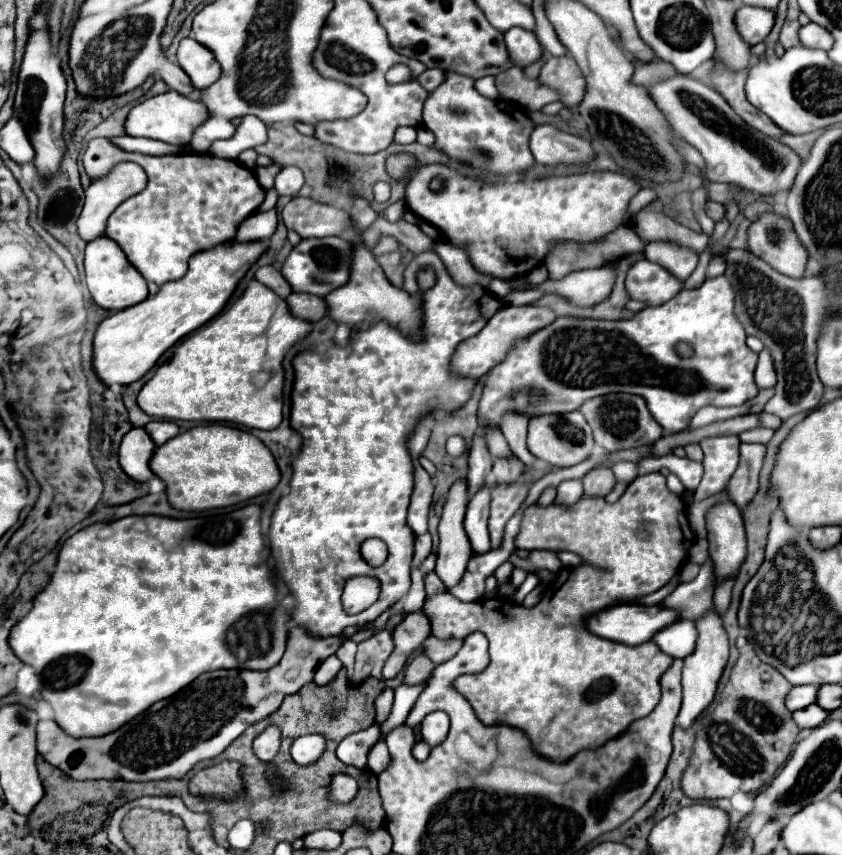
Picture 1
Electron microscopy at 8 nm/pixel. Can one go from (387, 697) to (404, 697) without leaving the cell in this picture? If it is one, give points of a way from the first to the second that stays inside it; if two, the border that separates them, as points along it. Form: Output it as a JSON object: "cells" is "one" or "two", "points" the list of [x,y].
{"cells":"two","points":[[378,725],[381,724],[381,722],[385,722],[385,720],[387,720],[387,716],[391,714],[393,702],[395,702],[395,690]]}

